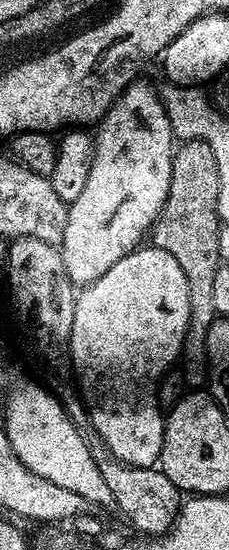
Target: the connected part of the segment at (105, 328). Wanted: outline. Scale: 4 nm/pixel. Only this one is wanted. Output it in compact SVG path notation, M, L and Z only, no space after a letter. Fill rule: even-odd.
M137 247L122 257L118 265L110 265L98 281L87 284L77 294L70 359L78 379L80 375L79 386L82 391L84 386L86 399L88 394L90 418L96 434L113 458L129 463L131 467L156 467L159 464L165 416L154 385L164 378L171 368L168 366L181 358L189 321L190 289L186 285L186 273L182 273L182 265L161 247Z

